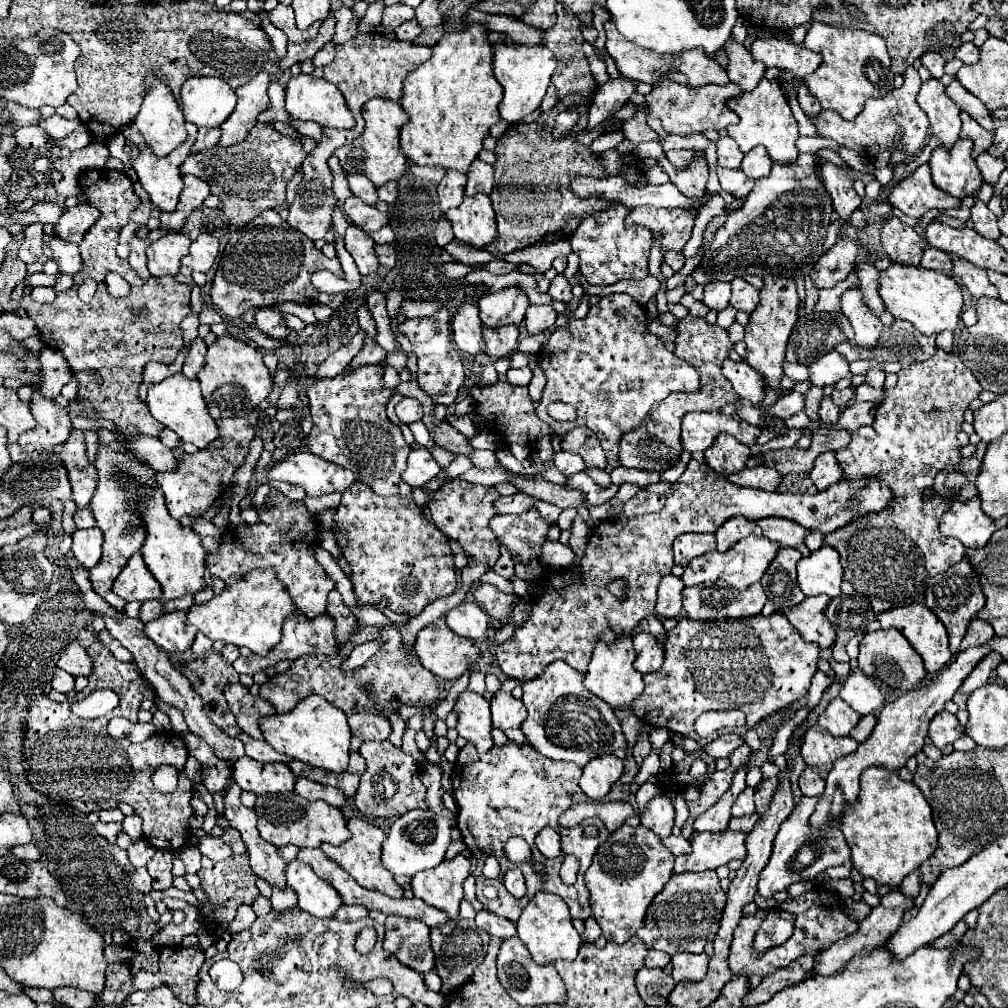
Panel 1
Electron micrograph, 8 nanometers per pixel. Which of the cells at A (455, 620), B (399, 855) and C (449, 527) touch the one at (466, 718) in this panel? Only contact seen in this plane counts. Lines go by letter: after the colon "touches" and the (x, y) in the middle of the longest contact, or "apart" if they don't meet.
A: apart
B: apart
C: apart

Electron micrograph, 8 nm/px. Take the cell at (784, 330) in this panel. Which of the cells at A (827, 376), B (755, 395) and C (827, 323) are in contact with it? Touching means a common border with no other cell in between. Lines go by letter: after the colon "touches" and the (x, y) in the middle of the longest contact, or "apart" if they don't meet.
A: apart
B: touches (762, 379)
C: touches (788, 337)

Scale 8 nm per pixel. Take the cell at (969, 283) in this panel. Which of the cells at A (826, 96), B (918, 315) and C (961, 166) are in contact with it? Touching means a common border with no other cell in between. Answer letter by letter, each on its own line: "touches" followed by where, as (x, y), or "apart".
A: apart
B: touches (958, 282)
C: apart

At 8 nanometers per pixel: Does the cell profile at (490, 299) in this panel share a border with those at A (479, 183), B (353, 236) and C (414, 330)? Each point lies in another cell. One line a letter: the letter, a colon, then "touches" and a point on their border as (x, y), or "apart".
A: apart
B: apart
C: apart

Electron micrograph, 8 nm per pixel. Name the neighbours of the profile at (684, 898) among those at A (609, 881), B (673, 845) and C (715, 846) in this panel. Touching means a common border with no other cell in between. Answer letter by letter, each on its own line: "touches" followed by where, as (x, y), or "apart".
A: touches (650, 903)
B: apart
C: touches (694, 872)

